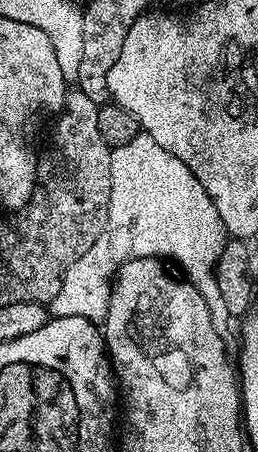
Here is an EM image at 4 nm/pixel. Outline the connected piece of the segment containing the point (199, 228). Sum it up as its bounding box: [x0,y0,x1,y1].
[50,133,232,340]

